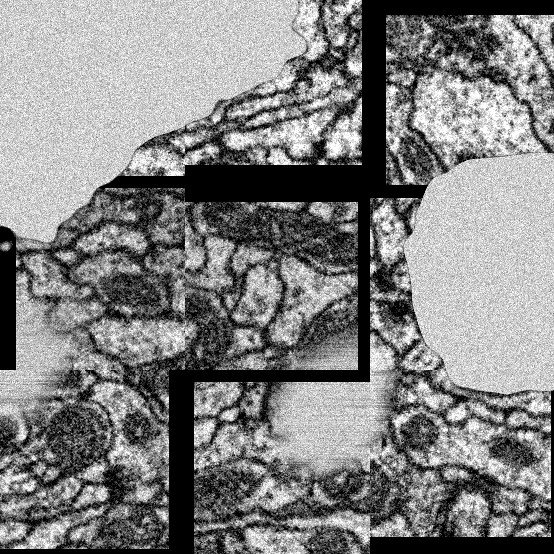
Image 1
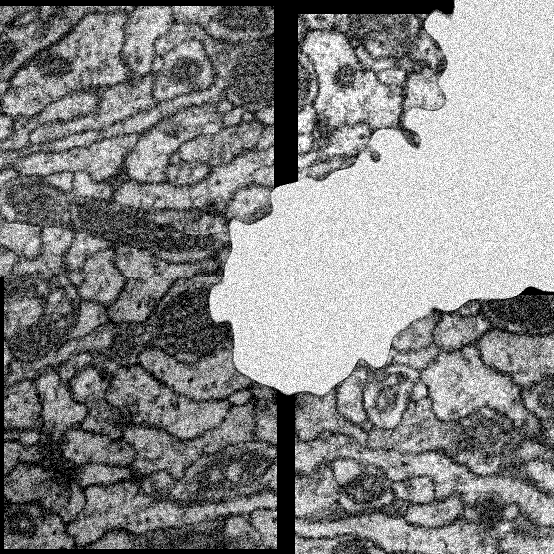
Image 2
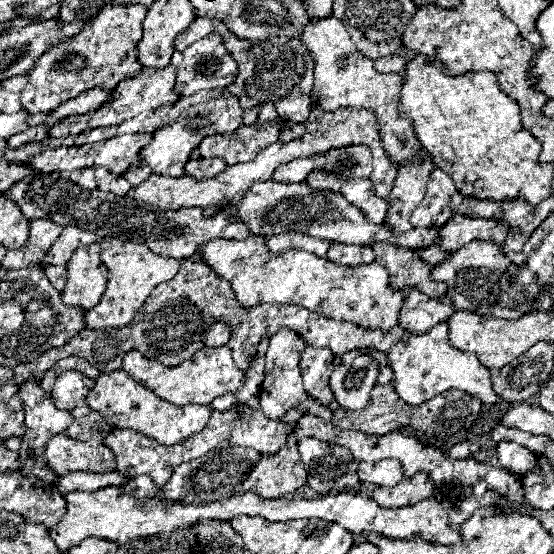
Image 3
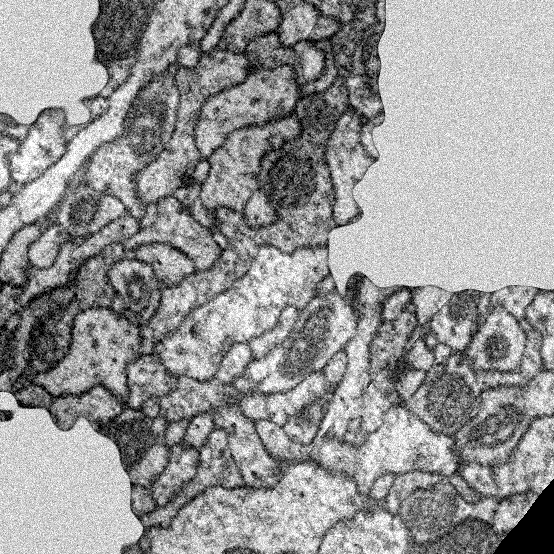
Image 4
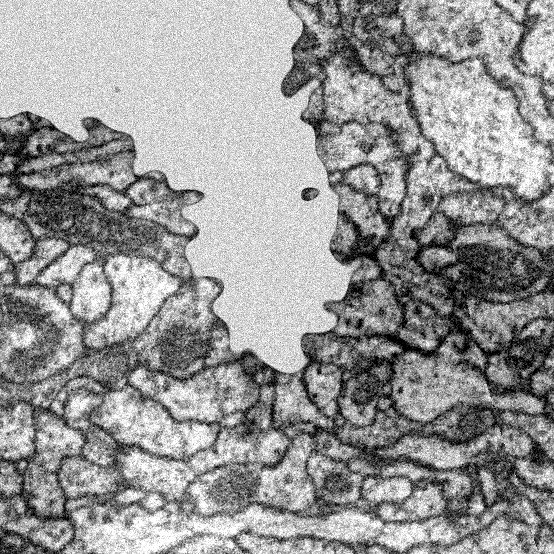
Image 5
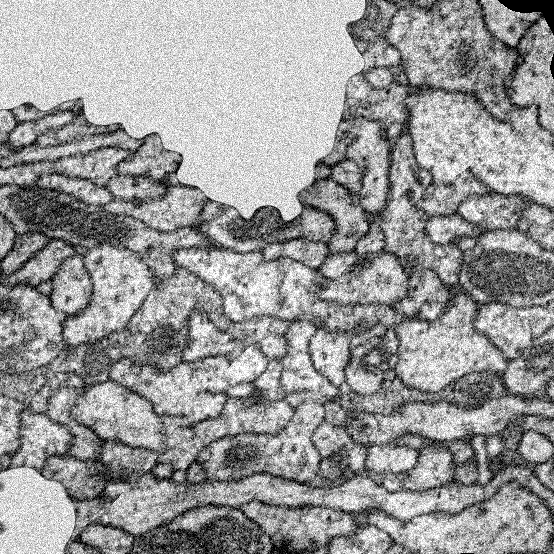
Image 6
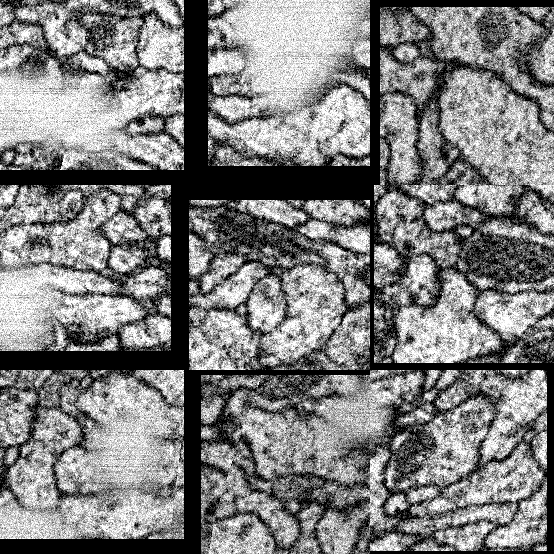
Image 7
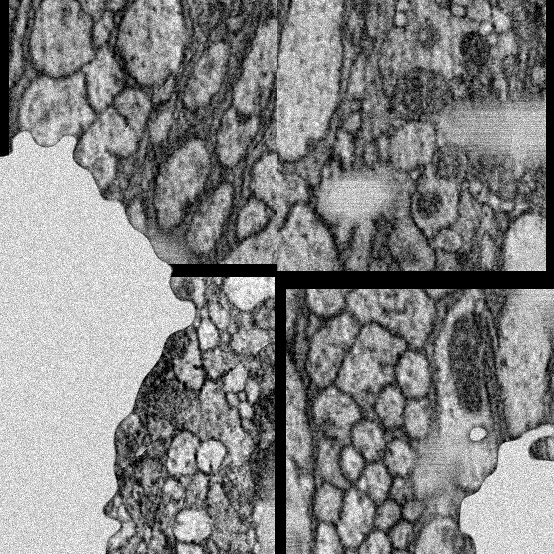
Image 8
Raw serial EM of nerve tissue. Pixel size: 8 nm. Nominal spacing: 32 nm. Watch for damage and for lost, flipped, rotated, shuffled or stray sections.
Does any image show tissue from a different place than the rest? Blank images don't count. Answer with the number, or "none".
8

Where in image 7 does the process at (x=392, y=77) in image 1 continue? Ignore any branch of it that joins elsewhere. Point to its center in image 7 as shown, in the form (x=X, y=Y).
(x=404, y=53)

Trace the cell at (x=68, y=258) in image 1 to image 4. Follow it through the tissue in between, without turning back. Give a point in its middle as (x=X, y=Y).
(x=173, y=433)

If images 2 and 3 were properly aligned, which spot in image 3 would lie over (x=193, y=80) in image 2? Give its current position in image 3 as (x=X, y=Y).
(x=212, y=75)

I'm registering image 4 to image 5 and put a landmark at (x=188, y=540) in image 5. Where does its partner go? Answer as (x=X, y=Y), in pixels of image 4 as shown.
(x=136, y=61)

